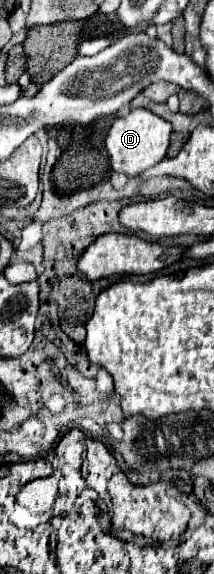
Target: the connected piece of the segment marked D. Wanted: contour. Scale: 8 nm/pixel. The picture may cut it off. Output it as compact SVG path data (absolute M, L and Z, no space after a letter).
M132 109L128 115L120 115L106 135L106 149L110 155L112 169L116 173L134 177L154 167L166 157L170 145L170 133L172 133L172 125L148 109Z

